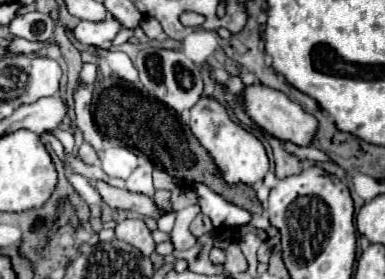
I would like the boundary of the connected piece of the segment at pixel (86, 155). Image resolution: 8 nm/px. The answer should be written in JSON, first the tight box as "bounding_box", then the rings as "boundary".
{"bounding_box":[79,141,99,165],"boundary":[[[83,141],[83,145],[79,147],[79,159],[81,159],[83,163],[87,163],[87,165],[95,165],[95,163],[99,161],[97,151],[95,151],[87,141]]]}

